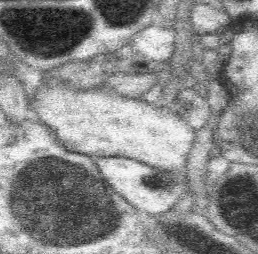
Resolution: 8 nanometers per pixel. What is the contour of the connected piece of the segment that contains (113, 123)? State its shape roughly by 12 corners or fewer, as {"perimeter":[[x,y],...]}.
{"perimeter":[[52,81],[30,105],[68,151],[182,173],[178,113]]}

